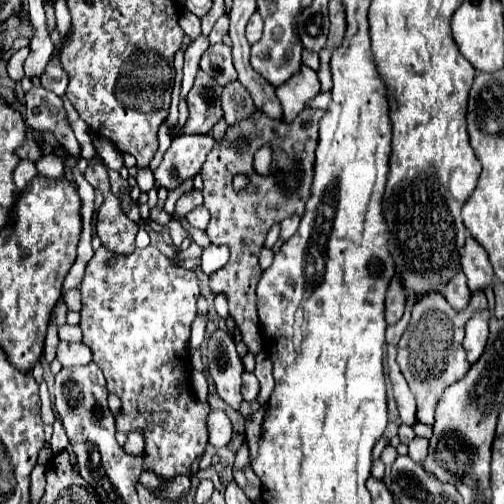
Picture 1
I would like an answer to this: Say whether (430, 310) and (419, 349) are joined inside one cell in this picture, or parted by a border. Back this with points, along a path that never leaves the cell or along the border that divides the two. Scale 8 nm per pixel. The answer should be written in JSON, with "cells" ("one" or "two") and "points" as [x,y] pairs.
{"cells":"one","points":[[432,331]]}

